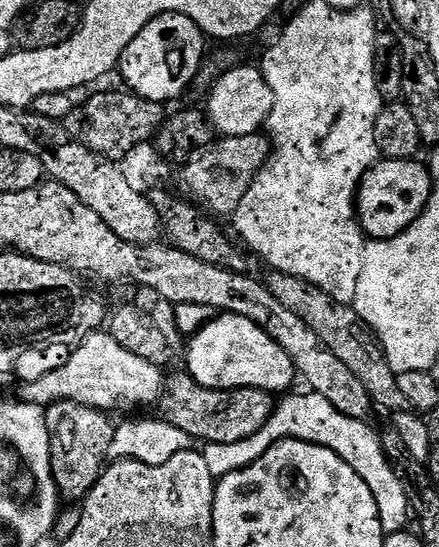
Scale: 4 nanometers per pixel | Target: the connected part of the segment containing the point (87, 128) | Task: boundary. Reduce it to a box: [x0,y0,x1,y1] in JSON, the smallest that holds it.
[62,90,182,160]

